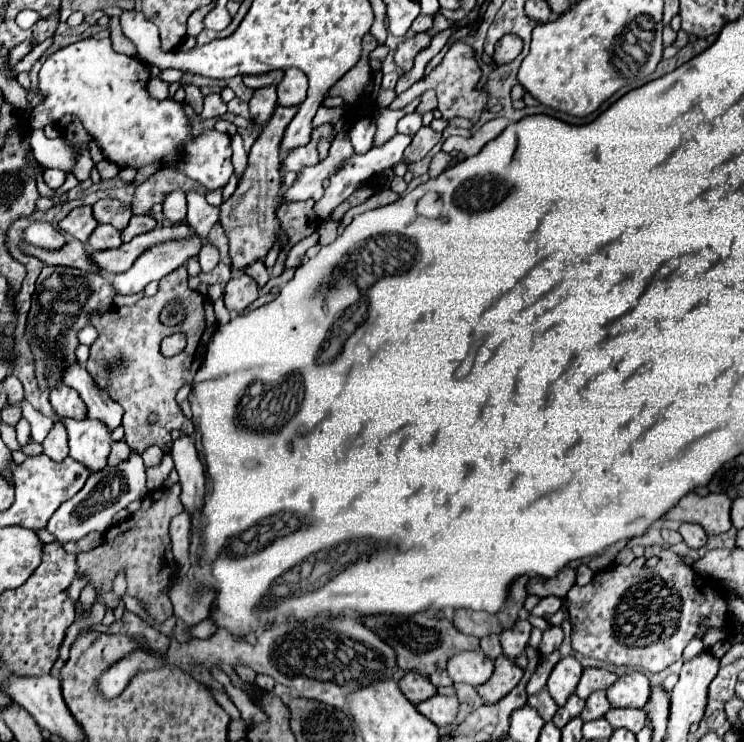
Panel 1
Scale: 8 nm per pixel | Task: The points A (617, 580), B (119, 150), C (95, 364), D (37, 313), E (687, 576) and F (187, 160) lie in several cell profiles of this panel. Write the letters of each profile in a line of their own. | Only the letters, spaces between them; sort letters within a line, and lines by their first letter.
A E
B F
C
D

